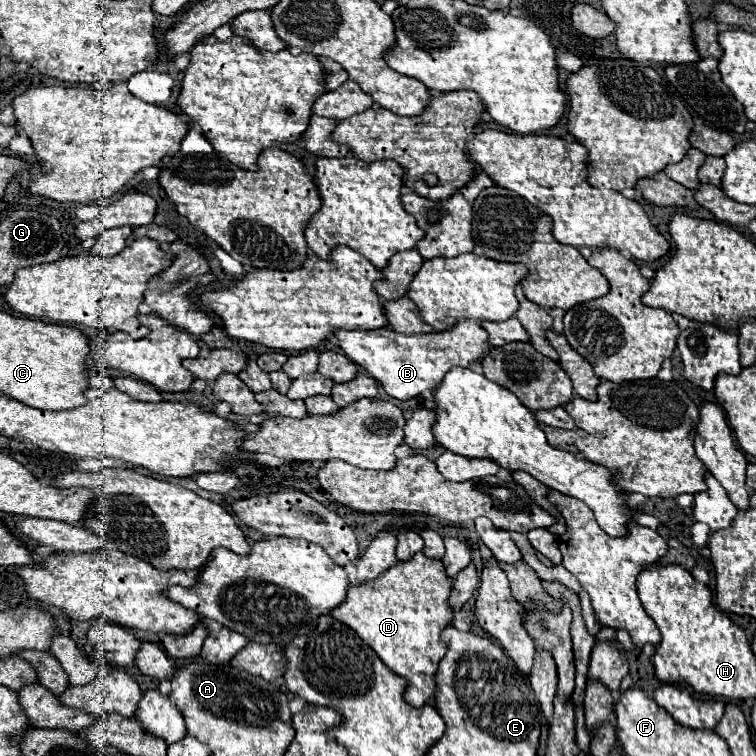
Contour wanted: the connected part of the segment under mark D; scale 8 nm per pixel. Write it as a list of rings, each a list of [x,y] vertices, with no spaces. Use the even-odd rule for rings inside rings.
[[[417,552],[407,562],[397,562],[373,580],[351,584],[347,588],[347,598],[329,614],[355,630],[355,634],[375,650],[389,670],[407,680],[403,696],[409,704],[423,706],[433,698],[433,674],[447,648],[439,640],[439,634],[453,620],[453,612],[447,606],[449,590],[451,582],[443,572],[441,560]]]

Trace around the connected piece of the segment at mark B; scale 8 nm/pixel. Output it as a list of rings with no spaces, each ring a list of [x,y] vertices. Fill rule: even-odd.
[[[465,318],[455,322],[449,330],[429,332],[429,334],[401,334],[401,332],[391,330],[391,328],[375,328],[375,330],[335,328],[333,334],[337,338],[337,344],[345,352],[345,356],[349,360],[353,360],[355,364],[363,366],[369,372],[369,376],[375,378],[389,396],[399,398],[399,400],[409,400],[409,398],[423,394],[425,390],[433,390],[449,368],[453,368],[453,366],[467,368],[471,362],[481,362],[487,354],[487,332],[479,326],[477,320],[465,320]]]

